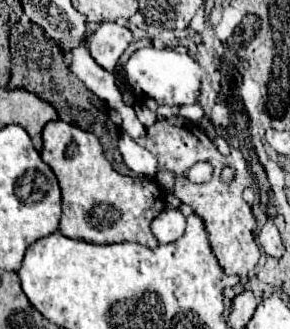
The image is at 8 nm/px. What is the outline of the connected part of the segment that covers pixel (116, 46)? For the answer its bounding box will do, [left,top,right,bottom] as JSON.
[87,22,133,74]

